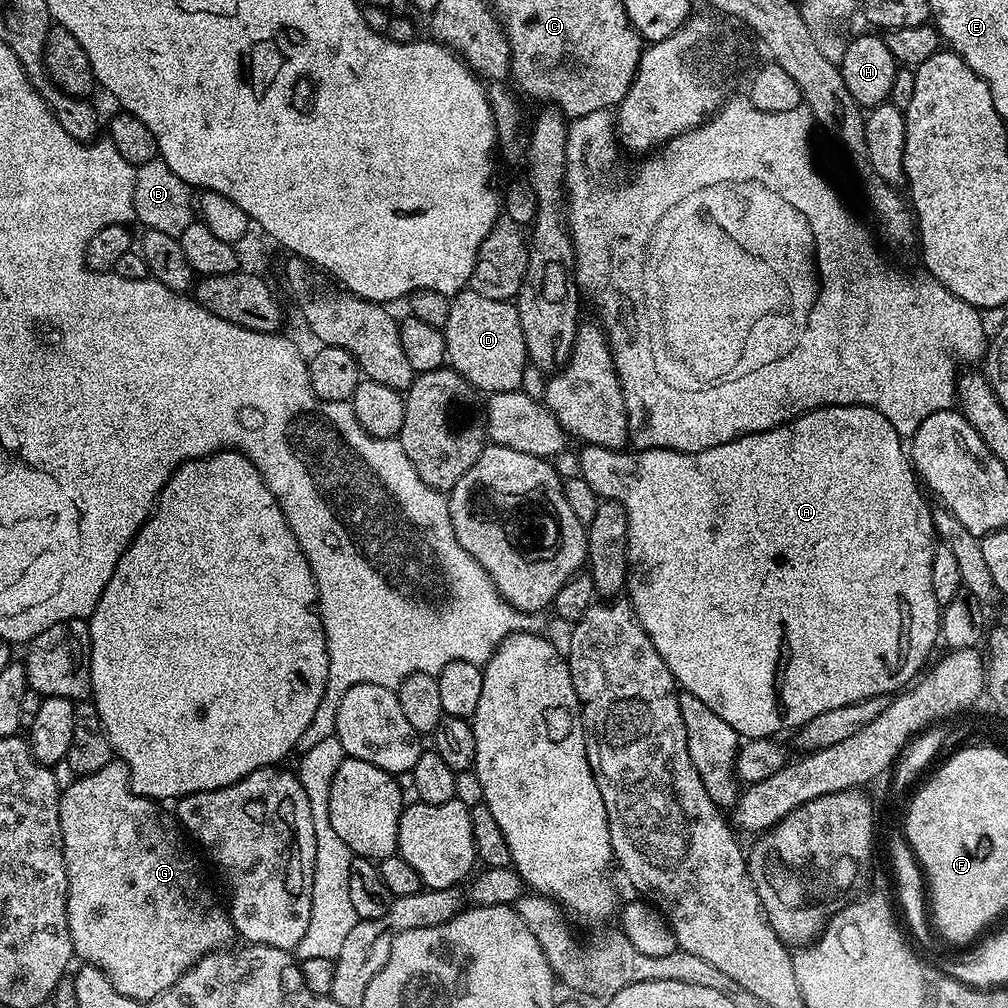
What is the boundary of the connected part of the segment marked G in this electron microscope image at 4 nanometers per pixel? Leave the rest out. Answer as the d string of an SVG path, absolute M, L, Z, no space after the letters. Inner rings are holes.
M113 758L102 770L94 770L89 776L77 776L70 787L63 789L60 794L60 825L64 839L64 861L66 862L66 878L68 879L68 925L72 938L72 950L77 957L81 956L84 964L93 964L122 994L131 1000L152 1000L161 996L170 986L182 978L182 974L190 971L197 962L208 953L224 950L233 943L236 936L236 927L232 925L232 917L227 907L219 908L216 905L216 896L208 889L208 884L199 876L200 868L196 865L196 856L188 849L189 841L179 823L171 815L163 812L157 801L146 796L139 796L132 789L128 777L128 767L118 758Z

